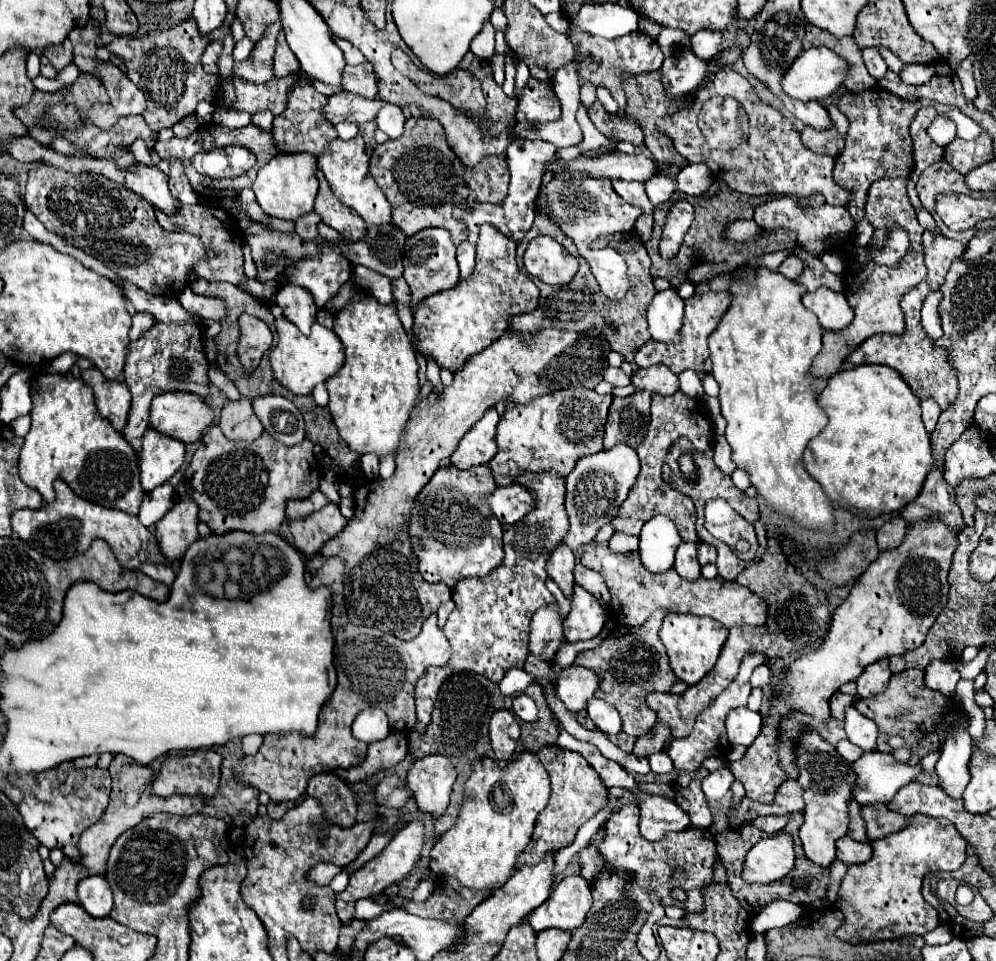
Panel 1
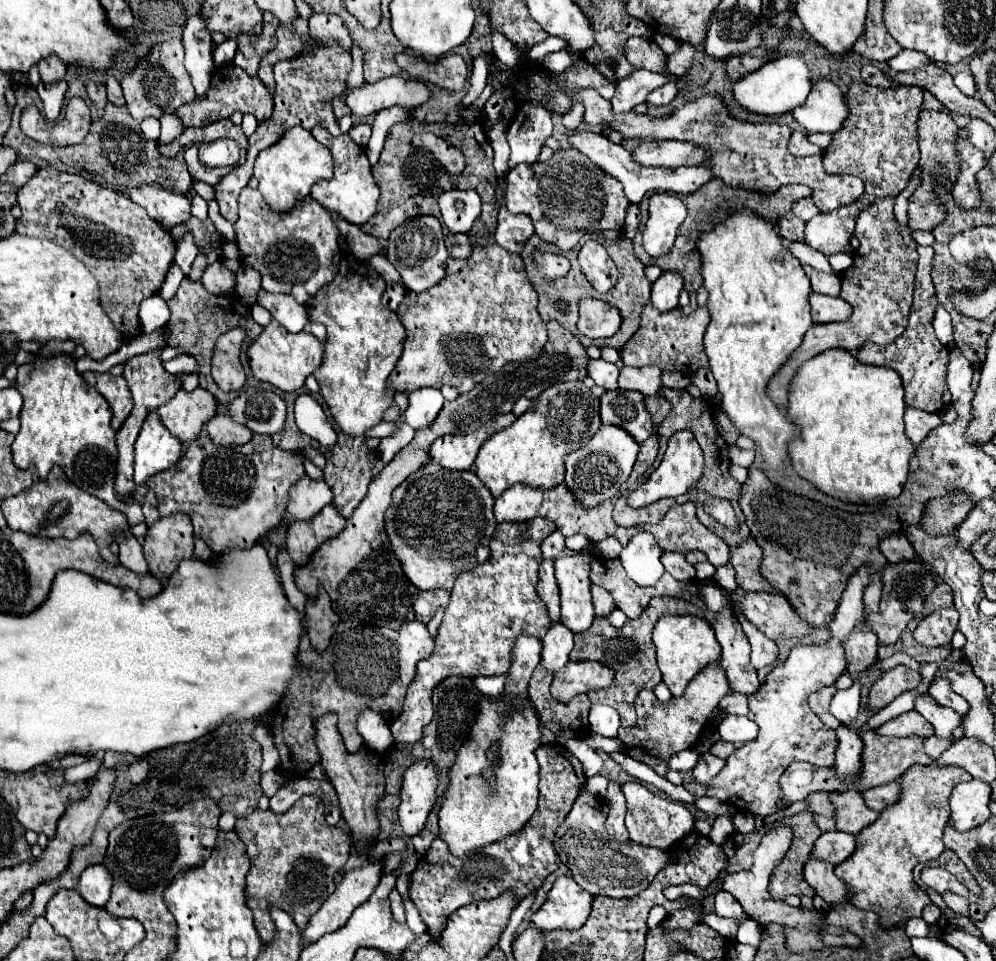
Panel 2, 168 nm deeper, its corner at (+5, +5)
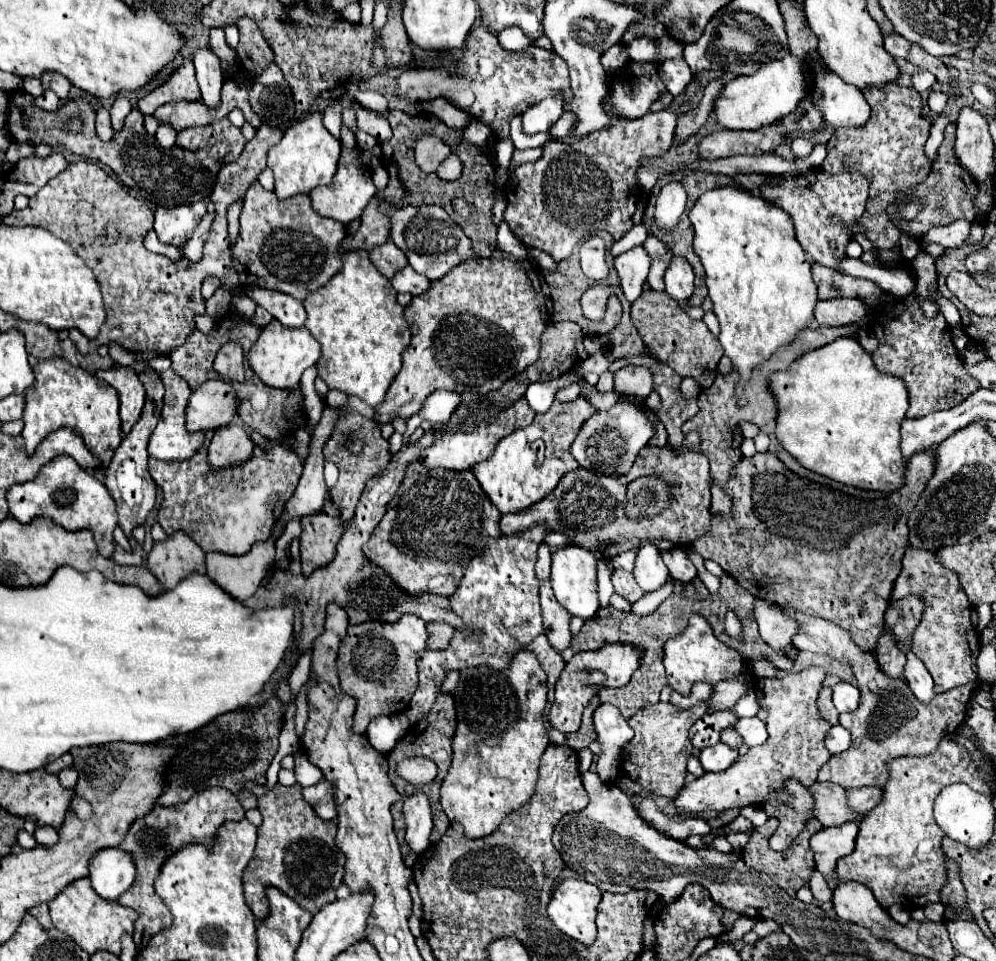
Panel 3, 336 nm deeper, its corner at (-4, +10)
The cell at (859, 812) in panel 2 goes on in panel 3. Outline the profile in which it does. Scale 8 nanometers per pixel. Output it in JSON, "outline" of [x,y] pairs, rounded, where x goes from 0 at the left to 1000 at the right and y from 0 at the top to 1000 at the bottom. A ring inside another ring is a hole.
{"outline":[[[814,816],[818,826],[818,851],[826,860],[844,860],[848,855],[864,855],[868,847],[860,847],[850,837],[850,822],[842,816]]]}

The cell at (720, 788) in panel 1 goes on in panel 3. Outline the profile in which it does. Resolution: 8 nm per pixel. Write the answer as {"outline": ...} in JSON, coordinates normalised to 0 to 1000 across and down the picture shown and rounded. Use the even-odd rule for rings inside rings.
{"outline":[[[722,772],[718,776],[706,778],[702,791],[710,803],[726,803],[740,791],[740,780]]]}

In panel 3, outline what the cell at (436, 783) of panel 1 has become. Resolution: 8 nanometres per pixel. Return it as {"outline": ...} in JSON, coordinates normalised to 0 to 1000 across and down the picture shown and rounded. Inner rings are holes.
{"outline":[[[425,824],[413,826],[407,837],[405,837],[405,847],[407,847],[407,874],[411,876],[415,887],[425,887],[429,884],[431,878],[431,868],[435,862],[433,855],[433,837],[431,830]]]}

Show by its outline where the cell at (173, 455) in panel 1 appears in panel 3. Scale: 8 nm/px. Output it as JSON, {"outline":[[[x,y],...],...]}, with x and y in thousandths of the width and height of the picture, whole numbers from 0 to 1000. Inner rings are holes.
{"outline":[[[166,385],[160,387],[164,393],[164,402],[166,402],[166,414],[164,414],[164,427],[162,427],[162,435],[158,445],[154,447],[152,456],[150,456],[150,475],[156,479],[164,479],[164,481],[182,481],[192,477],[204,462],[204,450],[196,450],[190,452],[186,447],[186,425],[188,425],[188,414],[192,410],[192,404],[188,400],[186,393],[182,393],[180,389],[176,389],[174,385]]]}

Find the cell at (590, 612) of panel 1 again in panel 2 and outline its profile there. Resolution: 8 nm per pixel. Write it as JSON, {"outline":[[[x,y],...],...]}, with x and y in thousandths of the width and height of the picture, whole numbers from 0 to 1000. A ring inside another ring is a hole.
{"outline":[[[586,569],[580,578],[562,580],[556,584],[556,598],[562,613],[562,646],[574,657],[582,659],[594,650],[596,632],[592,621],[592,586],[596,571]]]}

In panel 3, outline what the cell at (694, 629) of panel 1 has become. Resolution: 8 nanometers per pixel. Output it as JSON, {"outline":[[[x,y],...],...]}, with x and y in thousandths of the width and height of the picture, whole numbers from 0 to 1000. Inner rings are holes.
{"outline":[[[694,639],[690,651],[680,662],[676,662],[668,668],[666,678],[668,678],[666,691],[670,695],[672,714],[686,724],[692,724],[694,714],[698,710],[722,712],[730,706],[736,706],[746,695],[746,685],[742,683],[742,678],[738,678],[732,672],[728,672],[726,668],[722,668],[720,662],[716,660],[714,649],[704,639]]]}

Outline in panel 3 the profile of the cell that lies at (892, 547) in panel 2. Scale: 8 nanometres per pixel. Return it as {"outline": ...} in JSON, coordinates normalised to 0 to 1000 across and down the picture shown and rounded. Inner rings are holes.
{"outline":[[[909,568],[907,591],[897,610],[897,622],[909,622],[921,616],[929,626],[929,637],[917,660],[917,681],[927,687],[929,695],[939,708],[939,720],[945,722],[959,714],[967,714],[971,710],[983,710],[981,683],[983,683],[983,660],[977,656],[973,641],[975,629],[971,618],[963,606],[963,599],[949,591],[939,574],[919,568]]]}

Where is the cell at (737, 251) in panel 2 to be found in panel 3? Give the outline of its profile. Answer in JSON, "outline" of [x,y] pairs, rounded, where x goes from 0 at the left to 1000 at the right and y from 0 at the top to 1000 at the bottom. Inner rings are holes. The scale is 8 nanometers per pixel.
{"outline":[[[726,194],[704,202],[692,221],[692,229],[698,239],[696,256],[708,277],[708,293],[716,312],[716,325],[720,327],[724,339],[720,354],[728,370],[736,377],[736,385],[742,389],[742,398],[738,402],[740,420],[750,422],[748,400],[752,398],[756,383],[772,375],[780,362],[796,356],[800,348],[816,333],[820,298],[814,287],[814,275],[808,266],[808,260],[798,248],[792,223],[770,210],[768,206],[756,204],[744,196]]]}

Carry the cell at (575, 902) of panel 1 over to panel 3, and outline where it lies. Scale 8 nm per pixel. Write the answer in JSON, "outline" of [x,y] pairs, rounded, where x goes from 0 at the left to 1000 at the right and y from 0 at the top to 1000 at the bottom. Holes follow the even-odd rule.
{"outline":[[[567,914],[561,918],[549,951],[553,959],[569,974],[593,982],[597,978],[597,951],[603,939],[603,926],[581,914]]]}

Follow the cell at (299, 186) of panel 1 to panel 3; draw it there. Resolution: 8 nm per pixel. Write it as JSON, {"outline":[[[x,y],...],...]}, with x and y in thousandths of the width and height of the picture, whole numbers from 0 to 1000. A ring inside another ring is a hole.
{"outline":[[[314,117],[310,121],[306,121],[302,127],[294,129],[282,144],[280,150],[276,150],[270,156],[270,175],[276,181],[276,202],[280,208],[288,208],[292,204],[298,202],[310,202],[314,196],[330,191],[338,179],[338,169],[340,169],[340,158],[342,158],[342,150],[338,144],[334,144],[326,131],[322,131],[322,117]]]}

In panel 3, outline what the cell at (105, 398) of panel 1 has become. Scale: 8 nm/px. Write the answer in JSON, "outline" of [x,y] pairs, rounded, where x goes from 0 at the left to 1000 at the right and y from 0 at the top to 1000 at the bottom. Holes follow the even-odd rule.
{"outline":[[[111,383],[111,385],[97,385],[97,393],[111,400],[121,416],[121,447],[128,452],[134,441],[142,433],[142,425],[146,420],[146,406],[134,387],[134,383]]]}

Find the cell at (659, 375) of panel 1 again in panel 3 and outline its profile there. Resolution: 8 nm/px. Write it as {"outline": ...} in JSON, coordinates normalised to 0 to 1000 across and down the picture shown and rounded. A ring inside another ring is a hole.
{"outline":[[[628,381],[617,387],[617,406],[638,414],[650,414],[656,406],[656,389],[646,381]]]}

